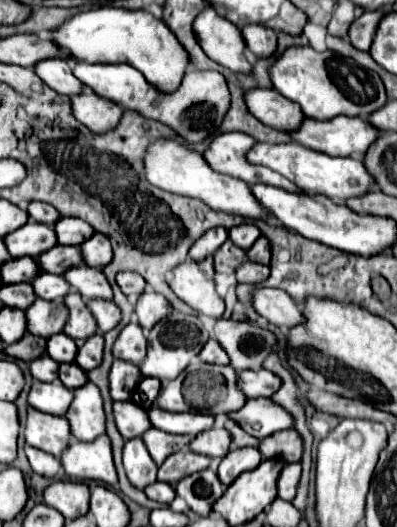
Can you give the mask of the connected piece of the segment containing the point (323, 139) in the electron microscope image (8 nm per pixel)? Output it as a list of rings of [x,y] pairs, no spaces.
[[[334,117],[330,121],[304,119],[302,127],[290,133],[294,141],[326,155],[352,157],[366,153],[378,141],[380,129],[374,129],[364,117]]]

